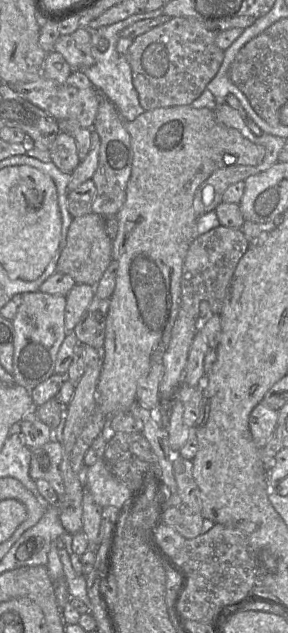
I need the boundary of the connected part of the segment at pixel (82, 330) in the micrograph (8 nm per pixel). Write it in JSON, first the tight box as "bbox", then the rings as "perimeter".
{"bbox":[73,298,110,350],"perimeter":[[[93,298],[73,330],[81,344],[102,350],[109,305],[110,298]]]}

